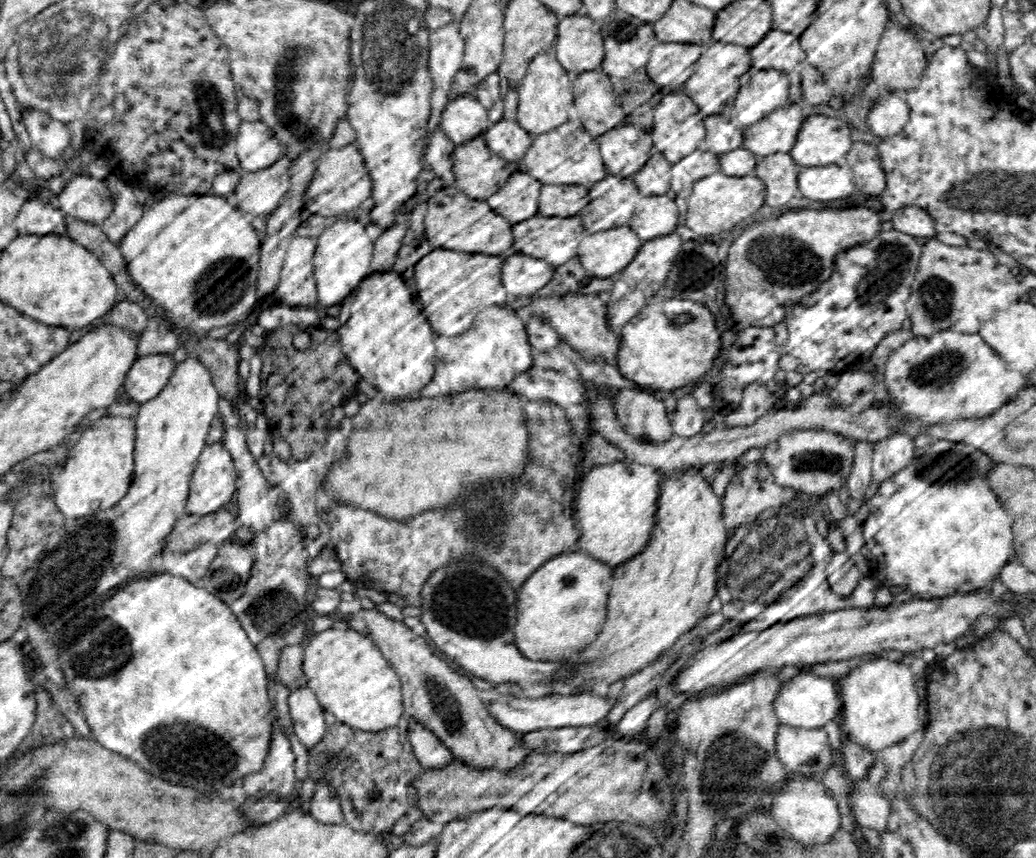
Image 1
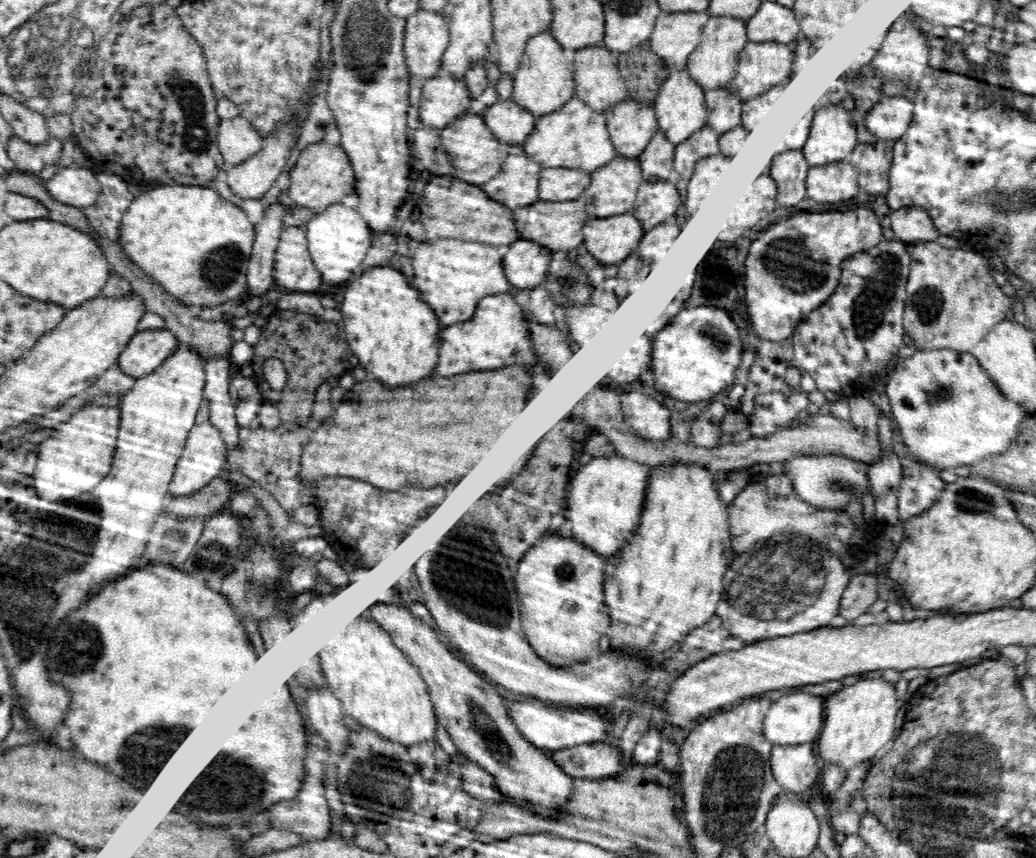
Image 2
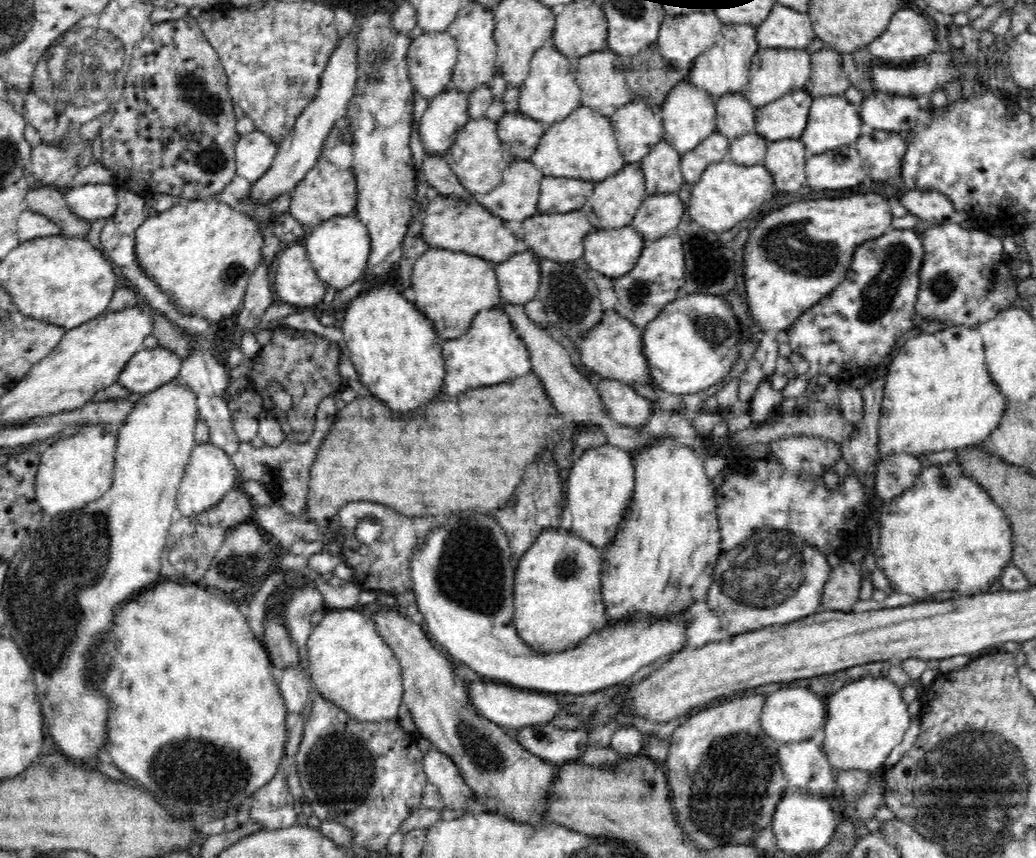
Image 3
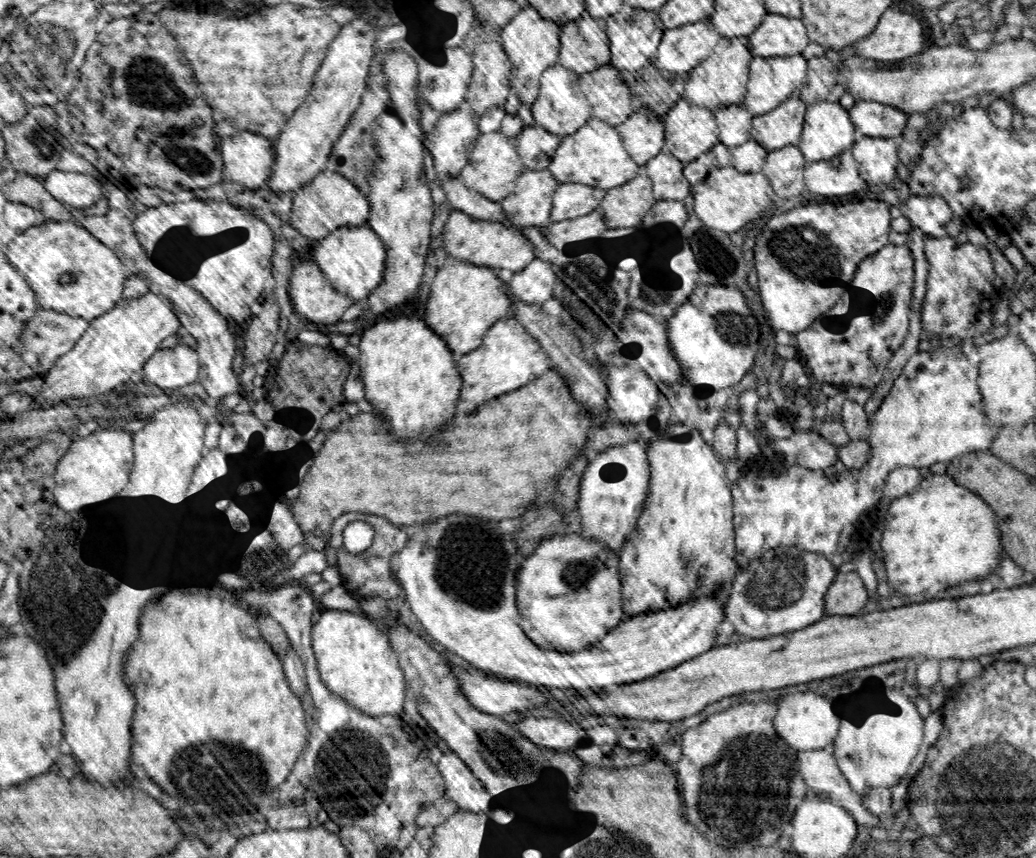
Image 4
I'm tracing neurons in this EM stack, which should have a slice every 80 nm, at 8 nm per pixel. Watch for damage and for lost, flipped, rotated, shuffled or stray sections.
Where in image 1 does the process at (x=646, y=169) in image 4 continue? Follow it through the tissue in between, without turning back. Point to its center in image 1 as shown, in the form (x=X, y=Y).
(x=655, y=180)

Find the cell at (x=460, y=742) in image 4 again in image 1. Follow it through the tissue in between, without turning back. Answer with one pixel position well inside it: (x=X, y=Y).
(x=433, y=694)

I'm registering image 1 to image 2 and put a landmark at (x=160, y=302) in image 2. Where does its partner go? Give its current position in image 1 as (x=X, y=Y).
(x=168, y=322)

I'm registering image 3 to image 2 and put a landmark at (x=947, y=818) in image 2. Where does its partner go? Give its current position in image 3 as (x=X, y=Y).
(x=974, y=814)

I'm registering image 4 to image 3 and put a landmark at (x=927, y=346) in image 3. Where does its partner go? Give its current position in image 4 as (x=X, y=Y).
(x=927, y=364)

